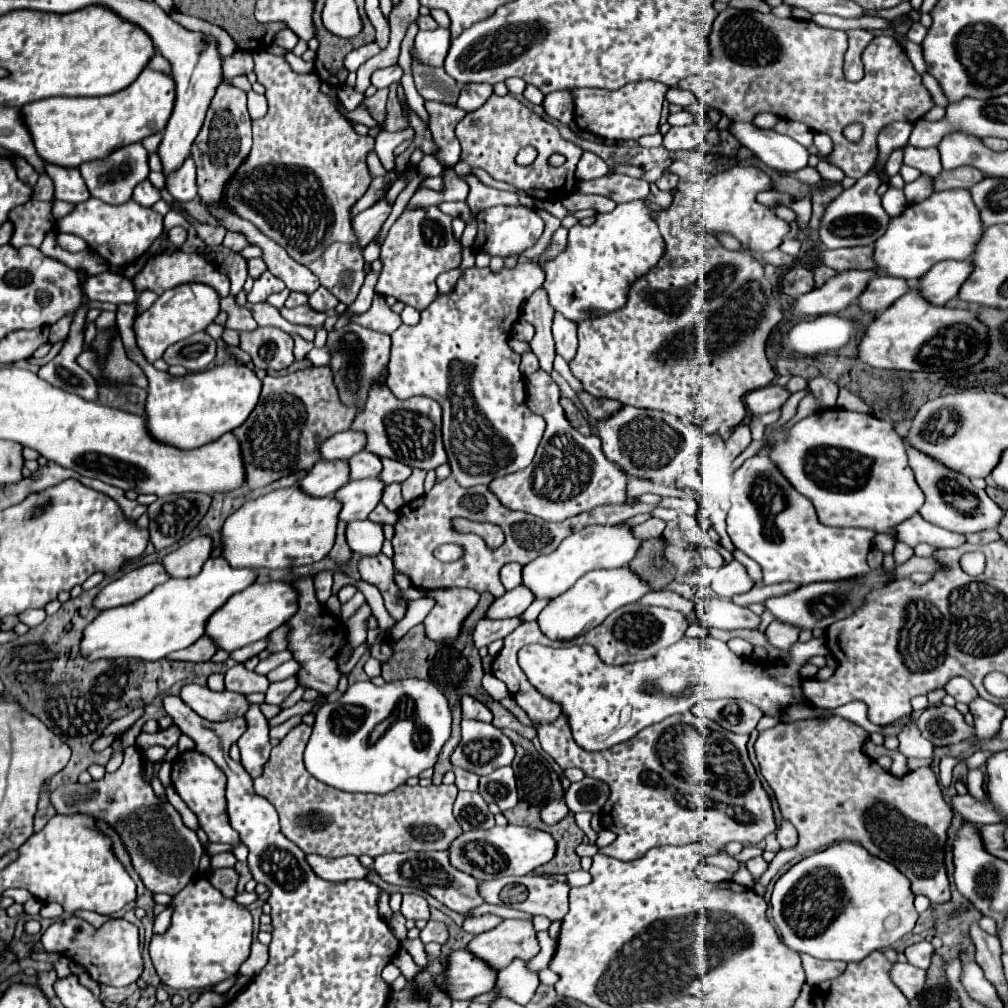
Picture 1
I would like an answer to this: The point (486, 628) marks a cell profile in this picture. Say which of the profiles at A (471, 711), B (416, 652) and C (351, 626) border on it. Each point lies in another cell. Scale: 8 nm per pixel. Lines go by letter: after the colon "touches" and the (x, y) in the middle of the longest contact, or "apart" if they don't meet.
A: apart
B: touches (471, 634)
C: apart

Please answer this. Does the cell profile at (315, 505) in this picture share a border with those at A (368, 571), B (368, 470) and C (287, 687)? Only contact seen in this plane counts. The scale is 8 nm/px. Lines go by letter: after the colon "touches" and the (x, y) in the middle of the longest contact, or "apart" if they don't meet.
A: apart
B: apart
C: apart

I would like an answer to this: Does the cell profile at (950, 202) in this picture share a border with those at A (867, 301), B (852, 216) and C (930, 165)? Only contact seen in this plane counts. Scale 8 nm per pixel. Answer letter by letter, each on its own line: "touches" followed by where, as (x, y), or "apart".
A: touches (894, 277)
B: touches (883, 233)
C: apart

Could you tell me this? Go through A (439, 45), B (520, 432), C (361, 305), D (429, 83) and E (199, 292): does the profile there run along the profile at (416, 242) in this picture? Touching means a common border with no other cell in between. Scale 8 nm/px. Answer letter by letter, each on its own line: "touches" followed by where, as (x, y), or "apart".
A: apart
B: touches (428, 305)
C: touches (376, 284)
D: apart
E: apart

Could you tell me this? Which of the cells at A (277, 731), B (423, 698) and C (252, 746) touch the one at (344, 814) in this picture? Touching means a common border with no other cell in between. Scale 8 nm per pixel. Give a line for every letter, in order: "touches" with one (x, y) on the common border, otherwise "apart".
A: touches (289, 729)
B: touches (335, 787)
C: touches (265, 763)

